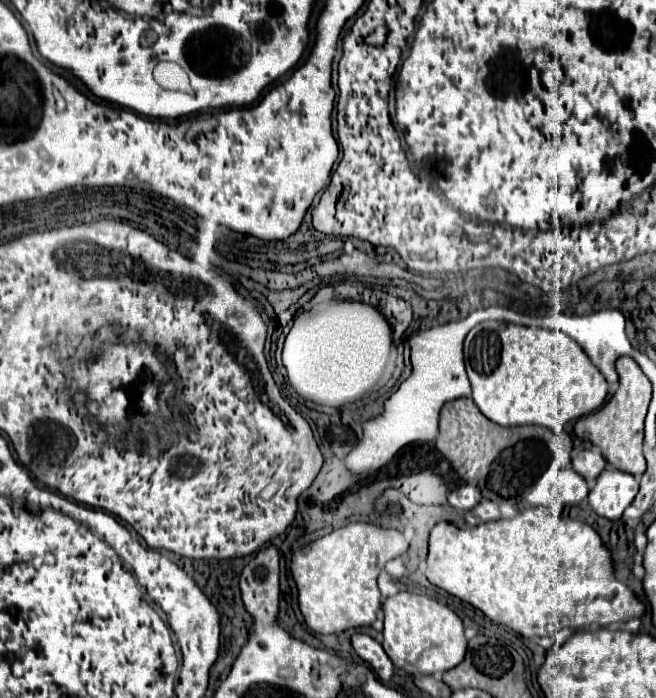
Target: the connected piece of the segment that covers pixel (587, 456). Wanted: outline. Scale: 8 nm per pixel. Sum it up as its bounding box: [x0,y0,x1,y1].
[573,448,607,488]

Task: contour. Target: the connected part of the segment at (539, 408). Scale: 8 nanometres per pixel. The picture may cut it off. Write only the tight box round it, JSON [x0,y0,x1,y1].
[465,322,607,430]

